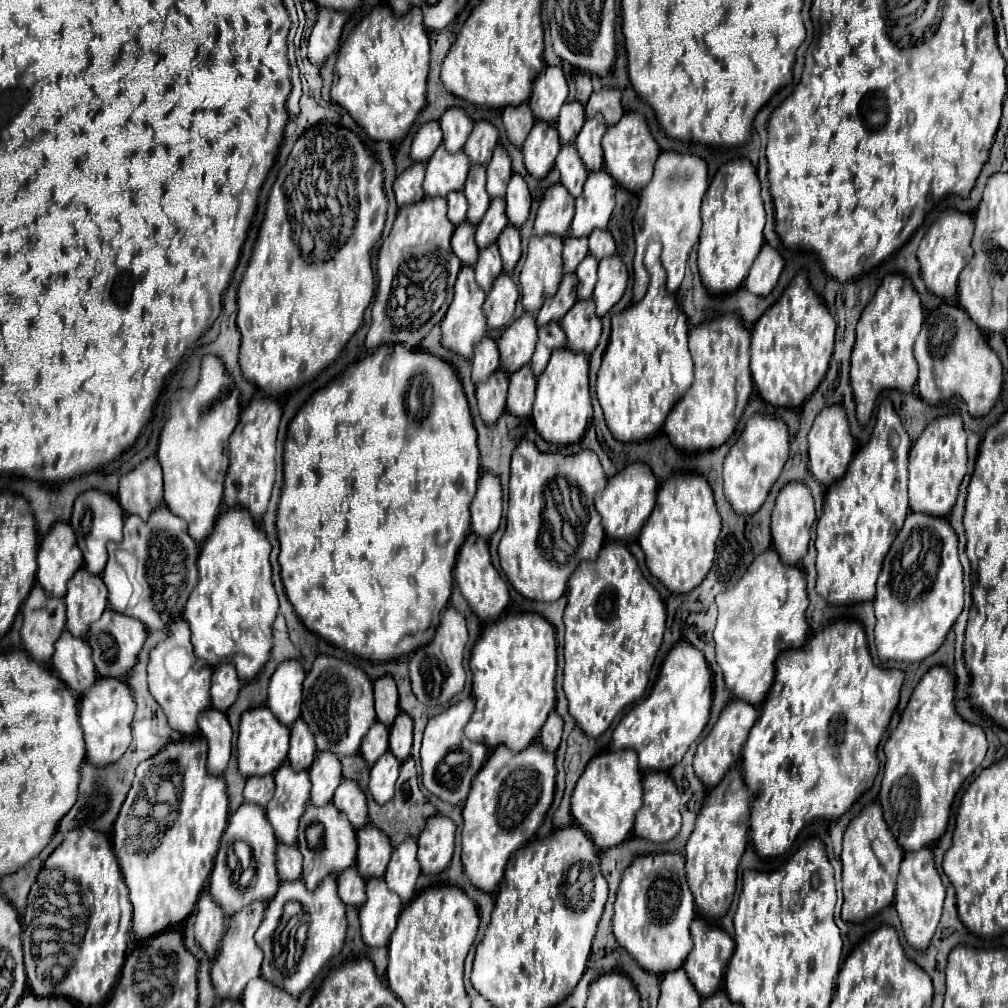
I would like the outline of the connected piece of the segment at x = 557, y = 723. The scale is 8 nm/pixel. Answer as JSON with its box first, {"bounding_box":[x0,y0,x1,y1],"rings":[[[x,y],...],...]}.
{"bounding_box":[539,711,563,751],"rings":[[[551,711],[547,723],[543,725],[543,731],[541,731],[539,741],[541,741],[541,745],[545,749],[557,751],[557,747],[561,743],[561,733],[563,733],[563,719],[555,711]]]}

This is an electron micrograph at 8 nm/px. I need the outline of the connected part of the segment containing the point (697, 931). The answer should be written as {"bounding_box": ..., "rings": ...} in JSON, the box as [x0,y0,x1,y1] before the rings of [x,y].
{"bounding_box":[683,917,733,997],"rings":[[[697,917],[691,923],[691,937],[693,937],[693,951],[689,953],[687,961],[683,963],[683,969],[689,975],[689,981],[693,983],[693,987],[697,989],[697,993],[701,997],[713,995],[713,991],[719,991],[723,985],[725,967],[729,965],[729,959],[733,955],[733,939],[717,923],[709,923],[701,917]]]}

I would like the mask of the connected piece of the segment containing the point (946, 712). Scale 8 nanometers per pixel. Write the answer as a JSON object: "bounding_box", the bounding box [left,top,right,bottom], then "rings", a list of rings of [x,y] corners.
{"bounding_box":[879,665,987,851],"rings":[[[937,665],[915,687],[897,729],[887,739],[885,771],[879,791],[885,821],[905,851],[931,847],[949,825],[951,807],[961,783],[979,767],[987,753],[985,731],[963,721],[953,707],[955,679]]]}

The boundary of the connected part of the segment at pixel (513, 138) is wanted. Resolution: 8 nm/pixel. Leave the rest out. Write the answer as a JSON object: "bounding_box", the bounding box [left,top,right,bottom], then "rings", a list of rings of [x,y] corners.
{"bounding_box":[503,103,535,147],"rings":[[[527,103],[503,109],[503,125],[505,125],[509,141],[515,147],[521,147],[525,143],[533,123],[535,123],[535,117],[533,117],[533,113],[531,113]]]}

